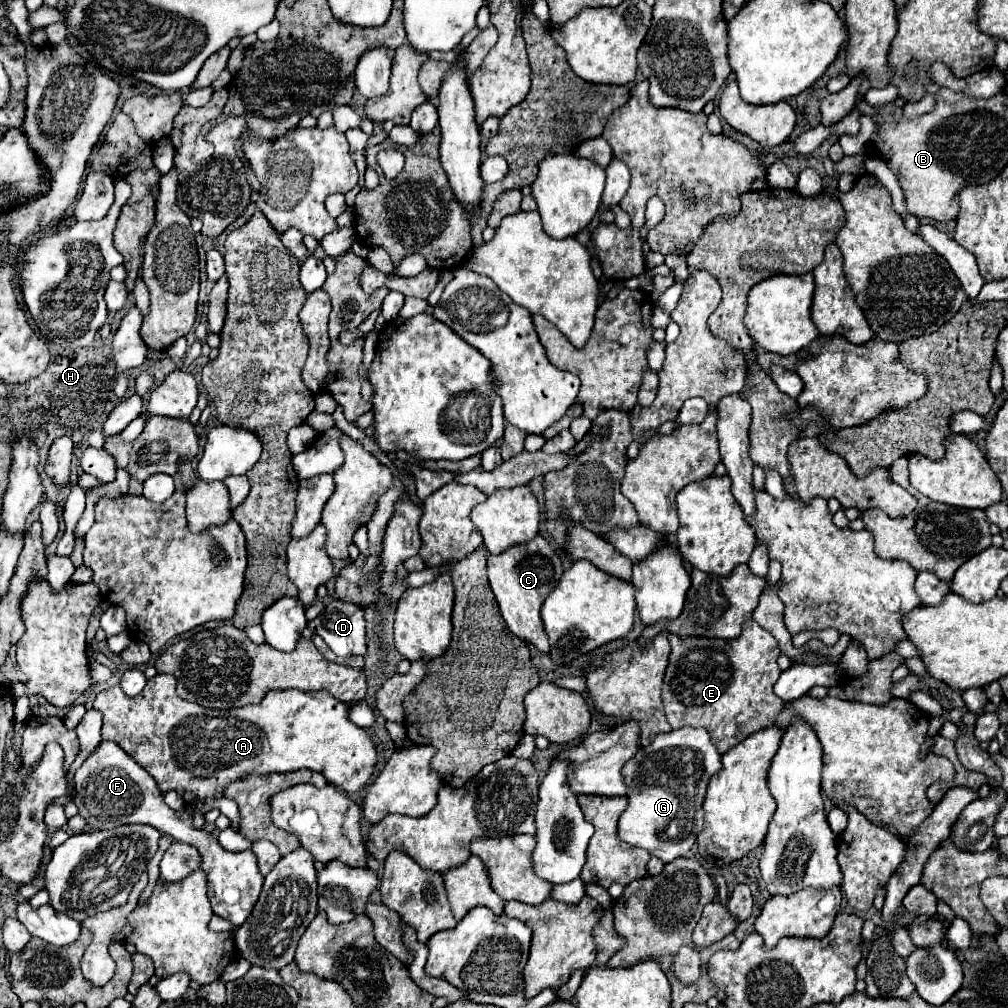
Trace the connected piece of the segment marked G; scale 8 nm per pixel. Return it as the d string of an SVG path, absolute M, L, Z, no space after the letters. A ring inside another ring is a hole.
M685 726L667 734L657 734L651 744L643 746L633 760L623 766L629 804L619 816L617 836L629 846L647 850L665 864L687 856L695 846L697 832L703 828L707 784L719 770L721 756L709 738L709 732Z

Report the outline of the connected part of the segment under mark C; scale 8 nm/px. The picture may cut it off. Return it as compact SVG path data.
M543 536L533 538L533 542L525 542L525 546L511 546L509 550L505 550L505 554L487 558L489 586L495 594L507 628L521 640L533 644L543 654L549 652L549 640L543 630L539 610L547 594L553 590L555 582L561 578L561 574L563 574L561 560L557 558L557 554L551 550L551 544Z

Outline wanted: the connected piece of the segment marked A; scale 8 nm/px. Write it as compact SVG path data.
M171 674L153 676L141 694L129 698L119 684L109 686L97 694L93 708L103 714L101 738L121 746L139 766L143 766L159 784L161 792L175 790L185 804L205 798L221 798L229 782L237 782L249 774L293 772L309 768L321 772L329 784L355 794L361 792L373 776L377 750L369 734L355 726L347 714L349 706L335 700L329 692L301 692L301 690L273 690L261 704L249 704L231 710L205 708L195 702L177 698L175 678Z

